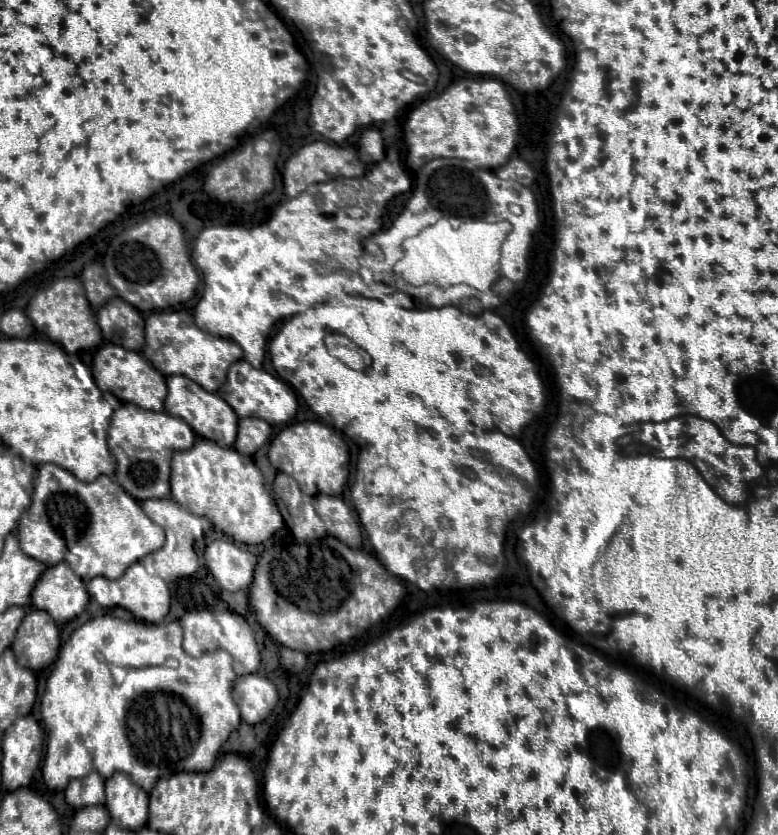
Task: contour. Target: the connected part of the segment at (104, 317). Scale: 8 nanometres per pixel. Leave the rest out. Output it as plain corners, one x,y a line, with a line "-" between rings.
112,298
98,312
98,324
104,334
104,340
110,344
118,344
130,350
142,350
144,346
144,318
140,312
124,302
122,298

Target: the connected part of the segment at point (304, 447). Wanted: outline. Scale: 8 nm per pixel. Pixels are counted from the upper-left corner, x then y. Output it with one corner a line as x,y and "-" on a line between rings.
300,422
286,426
270,444
270,464
292,476
304,494
334,494
340,496
348,478
348,446
342,436
322,422

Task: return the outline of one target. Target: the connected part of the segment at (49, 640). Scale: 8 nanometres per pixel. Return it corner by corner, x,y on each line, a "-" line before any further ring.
32,608
28,614
16,632
12,650
18,664
38,672
54,664
60,648
60,632
48,612

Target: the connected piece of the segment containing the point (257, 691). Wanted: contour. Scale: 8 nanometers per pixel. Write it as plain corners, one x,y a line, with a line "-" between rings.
260,674
238,676
234,686
234,702
238,704
240,716
246,724
258,724
266,720
278,704
278,692
276,686

